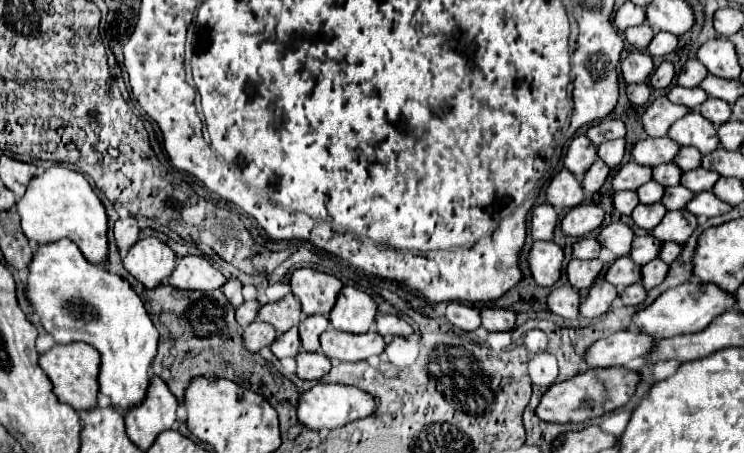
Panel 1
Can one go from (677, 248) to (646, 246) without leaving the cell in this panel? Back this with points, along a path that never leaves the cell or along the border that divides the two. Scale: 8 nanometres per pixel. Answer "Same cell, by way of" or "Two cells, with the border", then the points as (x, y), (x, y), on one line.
Two cells, with the border (659, 258), (661, 247), (663, 246), (664, 242)

